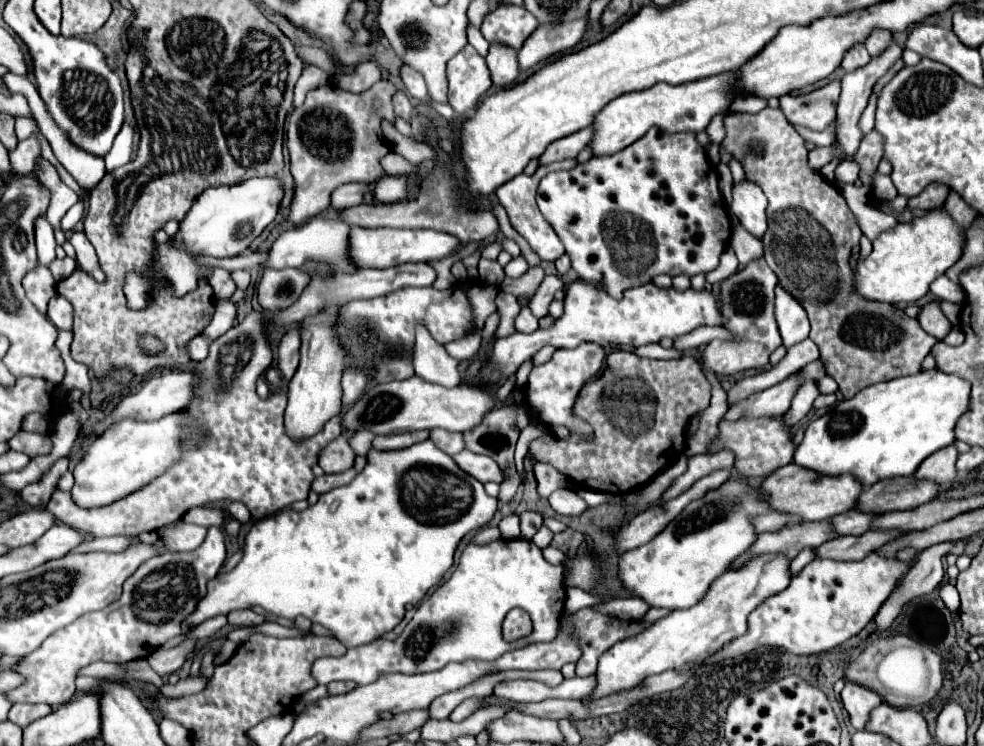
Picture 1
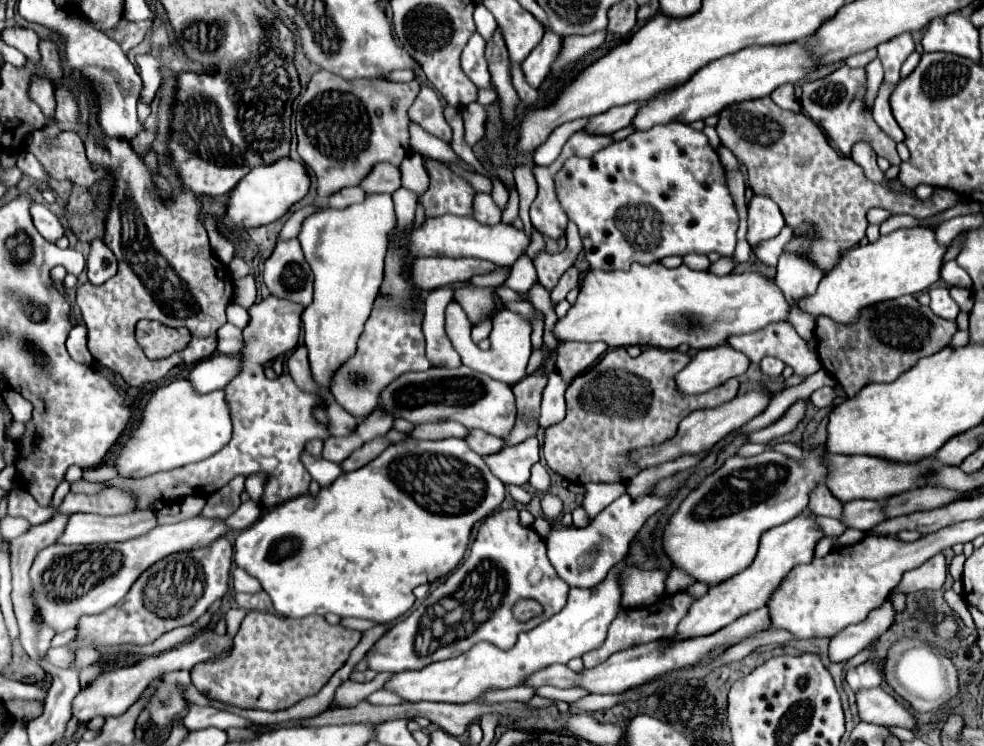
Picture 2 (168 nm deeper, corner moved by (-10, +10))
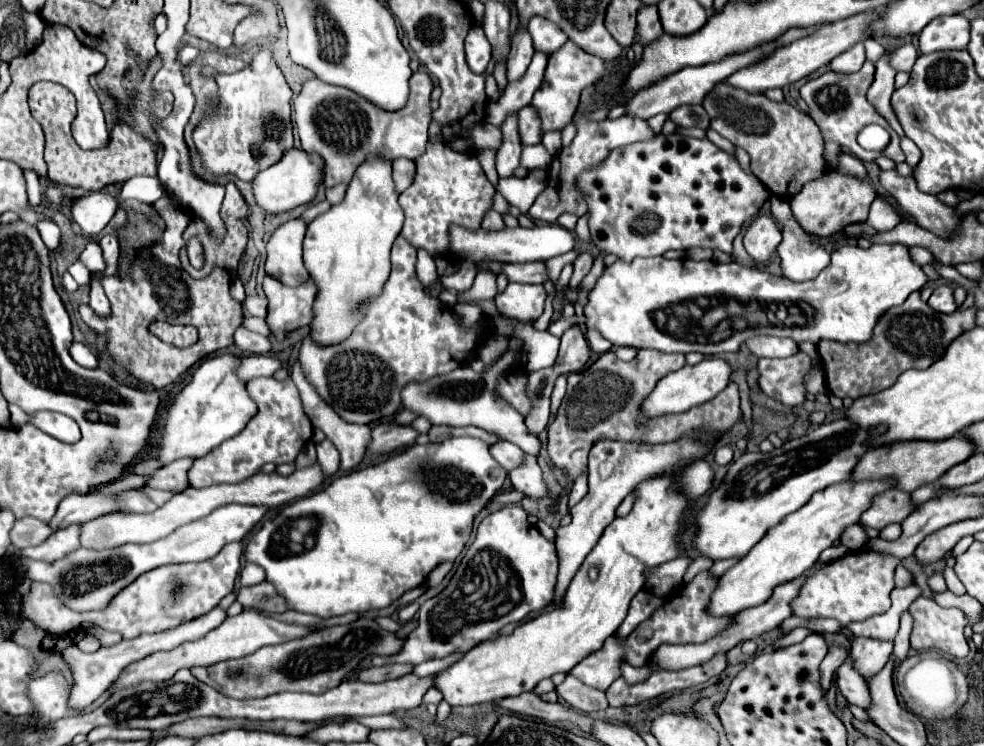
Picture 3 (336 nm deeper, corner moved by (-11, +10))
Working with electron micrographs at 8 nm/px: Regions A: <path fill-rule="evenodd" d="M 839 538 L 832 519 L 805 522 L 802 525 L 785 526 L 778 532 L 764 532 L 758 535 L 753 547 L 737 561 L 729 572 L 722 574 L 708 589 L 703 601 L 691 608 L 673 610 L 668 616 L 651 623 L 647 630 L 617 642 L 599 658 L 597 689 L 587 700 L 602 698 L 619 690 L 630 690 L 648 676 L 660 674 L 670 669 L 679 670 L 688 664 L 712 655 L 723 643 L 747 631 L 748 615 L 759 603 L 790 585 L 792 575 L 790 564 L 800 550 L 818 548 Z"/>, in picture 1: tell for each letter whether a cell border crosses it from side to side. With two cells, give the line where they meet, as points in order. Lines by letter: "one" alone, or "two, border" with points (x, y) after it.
A: two, border (791, 560), (782, 552), (759, 553), (748, 557), (740, 565), (732, 568)

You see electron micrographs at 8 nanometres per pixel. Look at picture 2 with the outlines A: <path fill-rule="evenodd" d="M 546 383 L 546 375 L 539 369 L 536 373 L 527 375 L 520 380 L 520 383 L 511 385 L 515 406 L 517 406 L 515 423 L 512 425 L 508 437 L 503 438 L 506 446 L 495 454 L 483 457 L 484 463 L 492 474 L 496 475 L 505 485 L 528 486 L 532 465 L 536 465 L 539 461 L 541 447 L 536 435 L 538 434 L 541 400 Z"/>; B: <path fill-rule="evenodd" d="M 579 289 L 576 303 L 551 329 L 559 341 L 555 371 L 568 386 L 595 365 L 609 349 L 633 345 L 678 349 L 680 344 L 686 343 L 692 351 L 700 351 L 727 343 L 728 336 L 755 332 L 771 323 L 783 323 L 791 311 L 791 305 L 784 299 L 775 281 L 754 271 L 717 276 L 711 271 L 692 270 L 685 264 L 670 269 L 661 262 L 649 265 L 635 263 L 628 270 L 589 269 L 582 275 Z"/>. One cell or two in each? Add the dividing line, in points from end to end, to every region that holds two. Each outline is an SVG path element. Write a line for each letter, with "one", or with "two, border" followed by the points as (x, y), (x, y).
A: two, border (535, 437), (529, 436), (516, 445), (506, 446)
B: two, border (559, 341), (601, 340), (609, 348)

